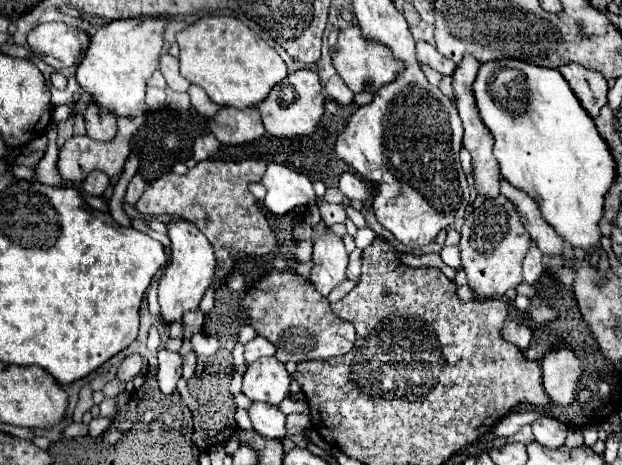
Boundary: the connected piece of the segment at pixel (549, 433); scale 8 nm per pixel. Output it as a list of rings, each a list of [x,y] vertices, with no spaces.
[[[539,418],[531,424],[535,440],[547,448],[559,448],[565,442],[567,426],[555,418]]]

